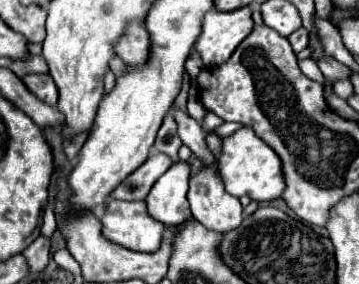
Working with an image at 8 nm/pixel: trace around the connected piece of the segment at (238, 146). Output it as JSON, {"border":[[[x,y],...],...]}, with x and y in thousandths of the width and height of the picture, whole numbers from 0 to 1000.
{"border":[[[674,444],[663,465],[624,486],[618,549],[613,549],[613,613],[624,634],[630,676],[657,690],[657,697],[691,690],[713,711],[769,704],[786,690],[786,676],[797,662],[797,634],[791,634],[791,606],[786,606],[786,563],[691,444]]]}

